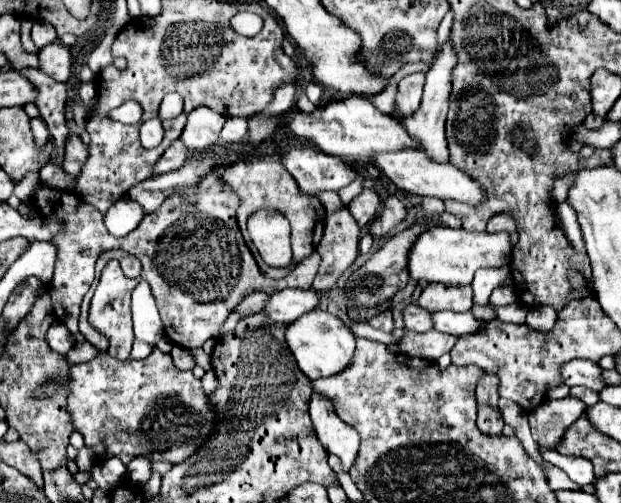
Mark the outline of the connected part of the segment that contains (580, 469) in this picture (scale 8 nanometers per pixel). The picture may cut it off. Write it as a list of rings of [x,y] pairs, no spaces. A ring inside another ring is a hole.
[[[540,448],[540,456],[542,456],[548,464],[562,468],[562,470],[570,476],[570,480],[574,480],[574,482],[580,484],[580,486],[586,486],[586,484],[592,484],[592,482],[594,482],[592,464],[590,464],[586,458],[562,456],[562,454],[558,454],[556,450],[544,450],[544,448]]]

